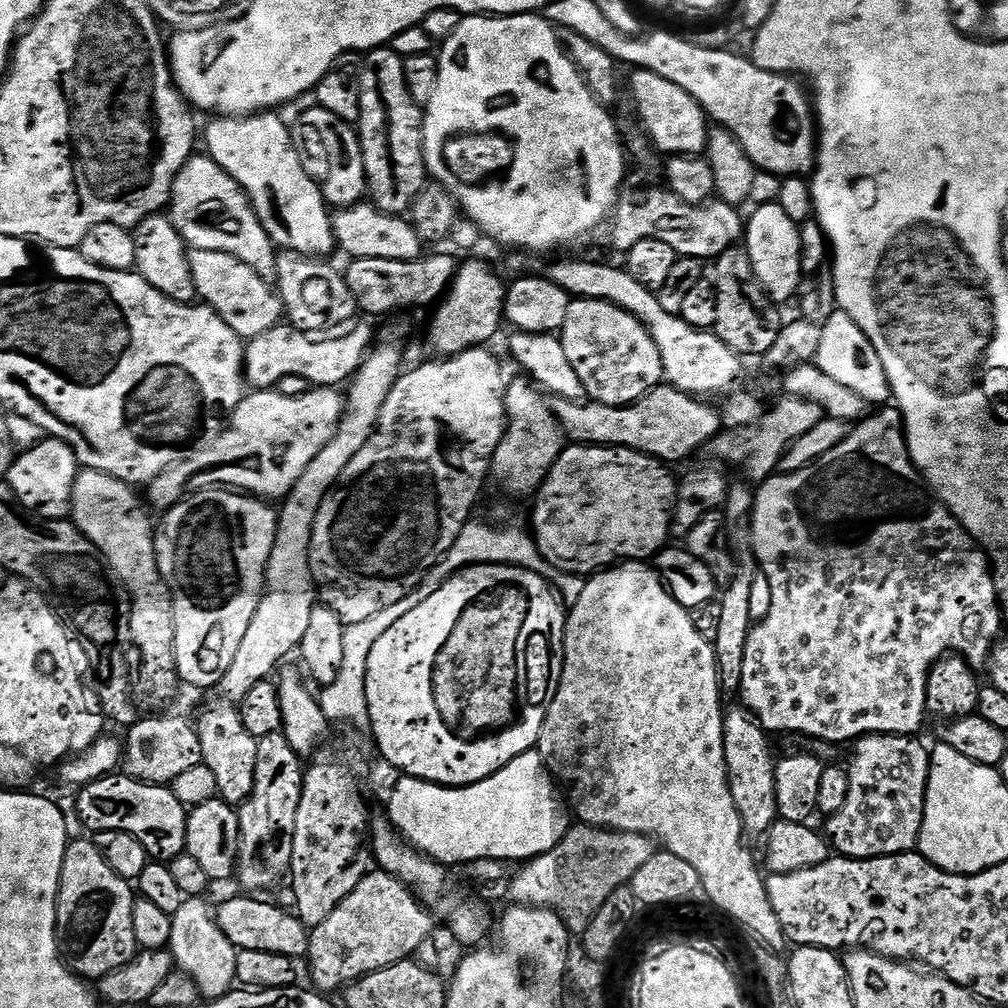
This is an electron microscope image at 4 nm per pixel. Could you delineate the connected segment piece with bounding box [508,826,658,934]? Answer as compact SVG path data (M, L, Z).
M569 827L554 850L527 861L521 867L524 869L511 877L508 896L512 900L509 901L516 906L551 908L559 914L569 932L583 933L606 898L610 898L614 890L631 885L634 874L638 874L657 851L652 836L613 832L610 828Z

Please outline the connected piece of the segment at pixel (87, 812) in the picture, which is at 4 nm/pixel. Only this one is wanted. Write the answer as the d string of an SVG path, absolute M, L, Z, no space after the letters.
M113 774L84 785L77 796L80 797L76 800L76 812L89 828L89 833L122 830L126 834L134 834L156 862L171 862L185 855L189 809L174 798L171 787L147 784L127 774Z

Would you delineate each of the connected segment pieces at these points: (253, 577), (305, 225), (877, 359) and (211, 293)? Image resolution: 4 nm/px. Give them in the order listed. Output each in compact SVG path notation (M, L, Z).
M208 488L167 509L164 521L159 521L155 529L158 570L171 591L174 606L176 672L185 685L212 689L219 686L238 655L242 638L246 638L250 618L254 618L264 594L264 576L276 542L278 512L268 504L239 490Z
M271 111L251 116L222 116L212 118L208 129L203 129L202 144L205 144L207 155L211 156L218 166L244 187L244 193L250 198L266 234L270 234L277 249L289 252L300 252L309 258L331 257L333 248L337 247L336 235L332 233L332 216L329 205L324 203L324 195L316 185L316 180L306 174L302 158L296 144L292 141L289 125L284 125Z
M835 309L825 317L821 345L814 361L824 374L854 390L866 404L882 406L891 401L891 386L881 356L862 329L844 311Z
M195 249L188 261L194 274L196 295L207 307L214 309L220 317L247 342L266 334L279 325L284 316L284 305L273 285L264 280L246 262L242 262L231 252Z

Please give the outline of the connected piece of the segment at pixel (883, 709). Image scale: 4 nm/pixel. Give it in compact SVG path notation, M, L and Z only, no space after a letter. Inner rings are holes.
M884 406L871 416L865 415L849 431L848 436L842 441L838 442L838 446L834 446L834 450L830 450L830 454L822 454L822 458L815 460L810 466L806 466L797 472L785 472L783 474L773 474L763 481L755 489L756 494L756 509L752 515L752 540L753 548L756 551L756 563L759 571L770 582L770 598L772 605L770 606L770 614L766 614L766 618L759 622L753 623L752 632L748 636L746 642L746 658L742 662L742 674L740 675L740 682L738 691L744 695L742 700L743 707L747 708L753 716L759 720L760 725L764 727L765 732L775 734L775 732L801 732L804 736L813 736L816 740L825 740L828 744L844 744L855 742L861 736L874 736L877 734L887 734L890 736L916 736L919 733L919 728L924 724L924 716L929 715L928 710L928 679L932 667L938 661L948 654L955 654L963 656L973 668L977 670L987 669L992 659L992 649L995 648L997 640L1001 639L1002 632L1000 632L1000 615L1002 609L1000 606L1000 598L996 595L996 578L992 571L992 565L989 561L987 552L977 544L973 536L968 533L958 522L958 518L950 509L944 504L943 500L936 495L935 491L930 487L927 480L924 478L923 472L916 467L913 462L912 456L908 452L908 441L904 434L904 421L897 409L892 406Z

